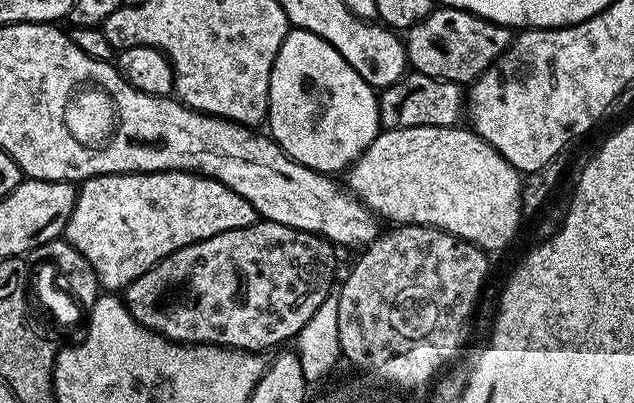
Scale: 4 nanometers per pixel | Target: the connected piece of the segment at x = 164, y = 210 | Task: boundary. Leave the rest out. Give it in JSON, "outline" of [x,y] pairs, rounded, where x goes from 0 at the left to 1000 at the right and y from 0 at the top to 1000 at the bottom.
{"outline":[[[192,427],[186,437],[144,437],[125,459],[120,509],[101,563],[99,593],[148,660],[159,717],[194,720],[282,615],[338,591],[338,581],[356,571],[394,561],[405,543],[401,511],[394,511],[388,491],[369,481],[369,471],[330,437],[308,427]]]}

